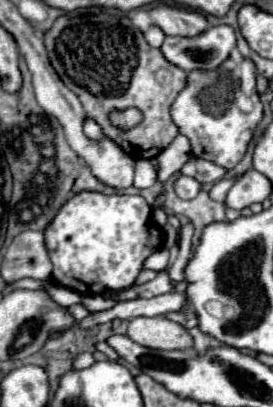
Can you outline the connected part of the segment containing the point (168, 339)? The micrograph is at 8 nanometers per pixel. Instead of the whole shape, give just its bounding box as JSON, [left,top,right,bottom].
[128,316,194,350]

